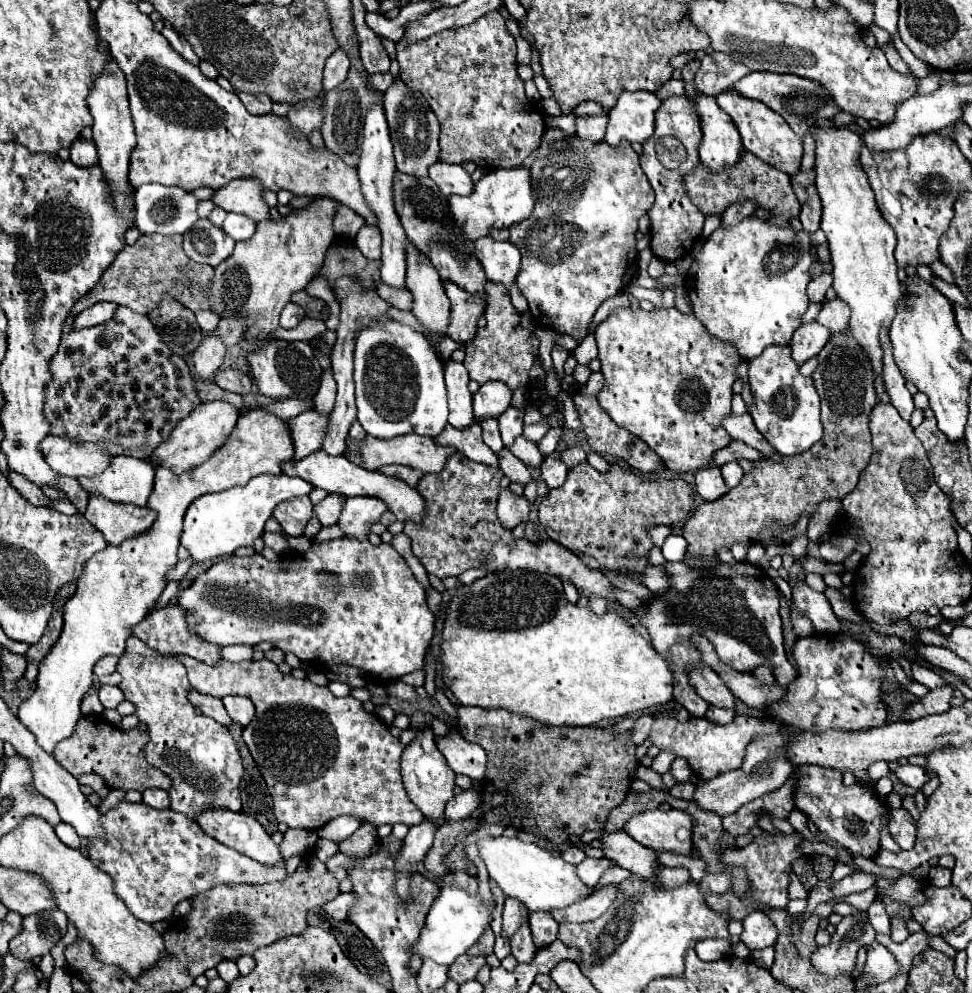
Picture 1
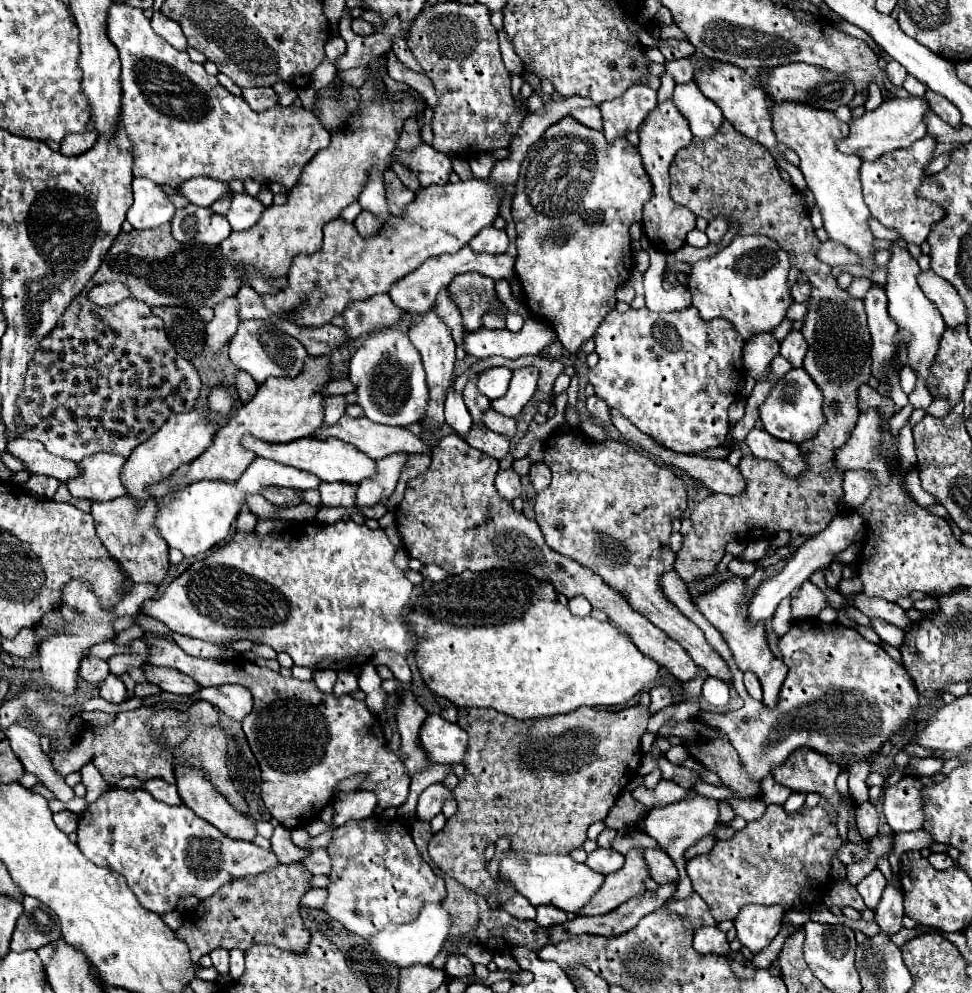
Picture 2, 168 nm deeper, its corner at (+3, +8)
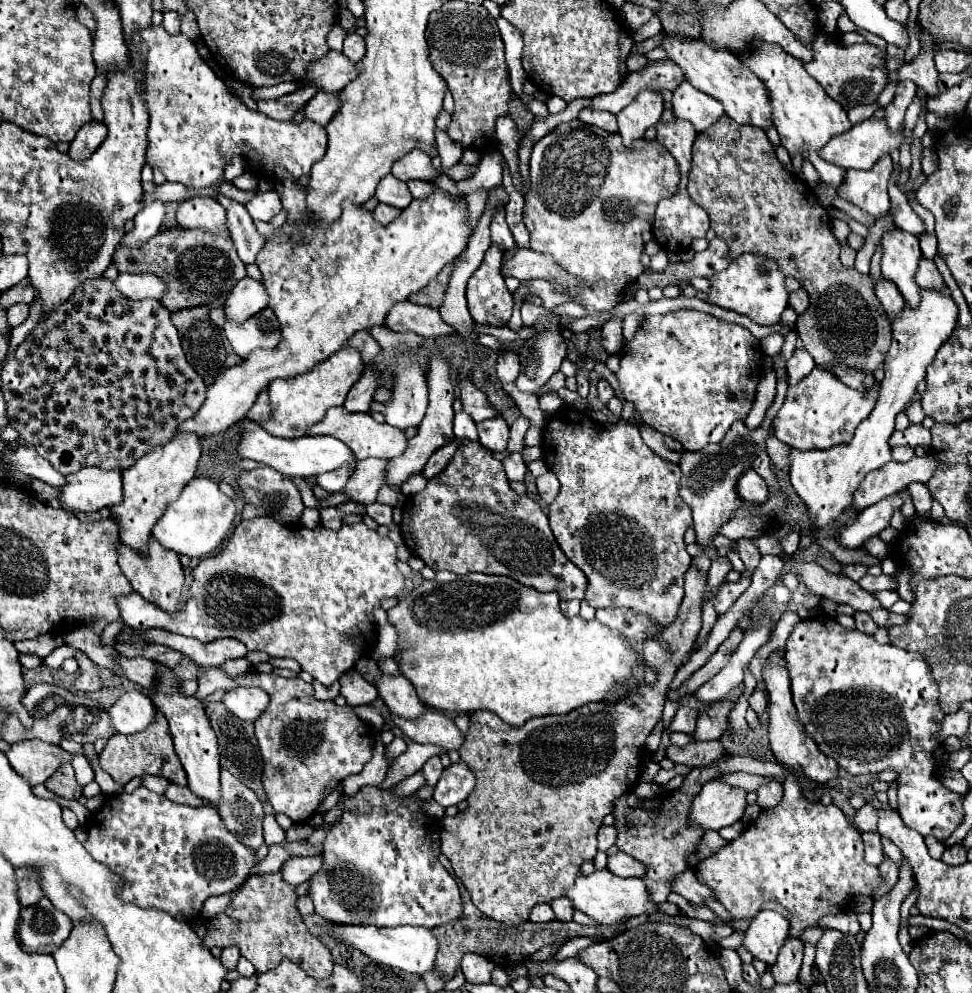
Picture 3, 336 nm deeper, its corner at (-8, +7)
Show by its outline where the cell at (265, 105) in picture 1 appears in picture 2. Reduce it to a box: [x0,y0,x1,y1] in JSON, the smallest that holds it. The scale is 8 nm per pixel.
[242,87,278,113]

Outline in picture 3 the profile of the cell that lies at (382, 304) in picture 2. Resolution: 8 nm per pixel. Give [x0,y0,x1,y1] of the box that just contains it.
[385,300,451,338]

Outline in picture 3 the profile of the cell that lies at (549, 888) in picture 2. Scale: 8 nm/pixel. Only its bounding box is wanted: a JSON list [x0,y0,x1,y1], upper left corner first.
[565,870,657,924]

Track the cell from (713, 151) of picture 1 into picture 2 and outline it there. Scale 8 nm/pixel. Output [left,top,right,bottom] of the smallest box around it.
[672,81,724,139]

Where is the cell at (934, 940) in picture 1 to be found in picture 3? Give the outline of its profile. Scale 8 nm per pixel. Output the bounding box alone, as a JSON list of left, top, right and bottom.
[863,832,885,866]

